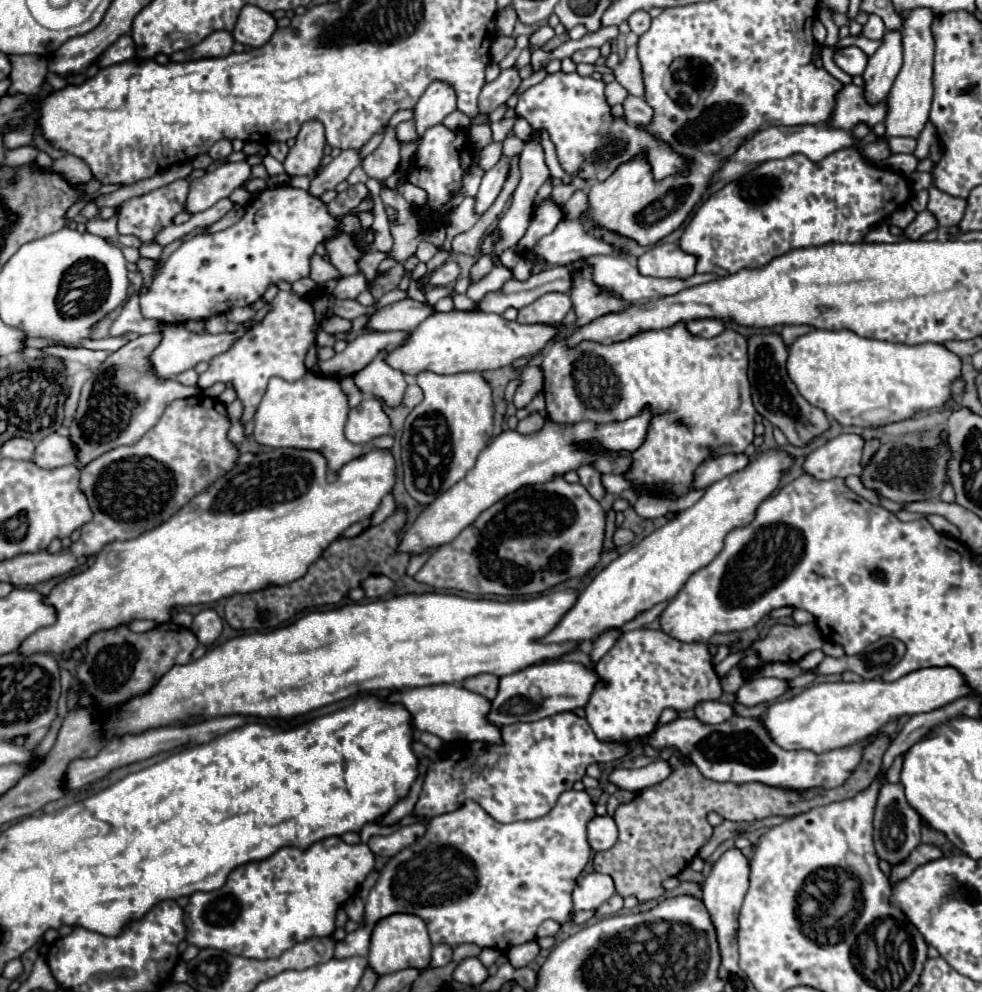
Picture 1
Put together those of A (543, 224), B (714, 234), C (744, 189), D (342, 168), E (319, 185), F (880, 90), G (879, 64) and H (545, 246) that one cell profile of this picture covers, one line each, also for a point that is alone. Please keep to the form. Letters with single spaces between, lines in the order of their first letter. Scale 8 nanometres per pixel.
A
B C
D E
F G
H

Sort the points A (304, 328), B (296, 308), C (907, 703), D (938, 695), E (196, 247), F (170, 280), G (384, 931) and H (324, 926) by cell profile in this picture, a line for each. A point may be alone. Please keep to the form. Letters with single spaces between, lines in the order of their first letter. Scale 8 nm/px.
A B
C D
E F
G
H

